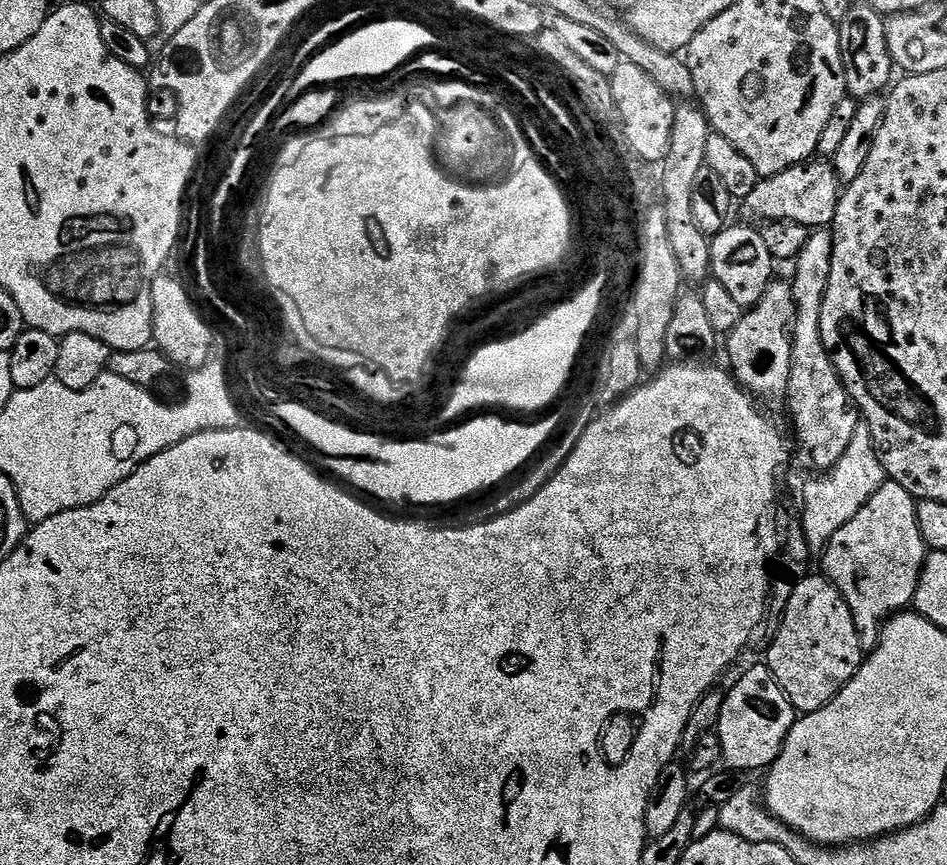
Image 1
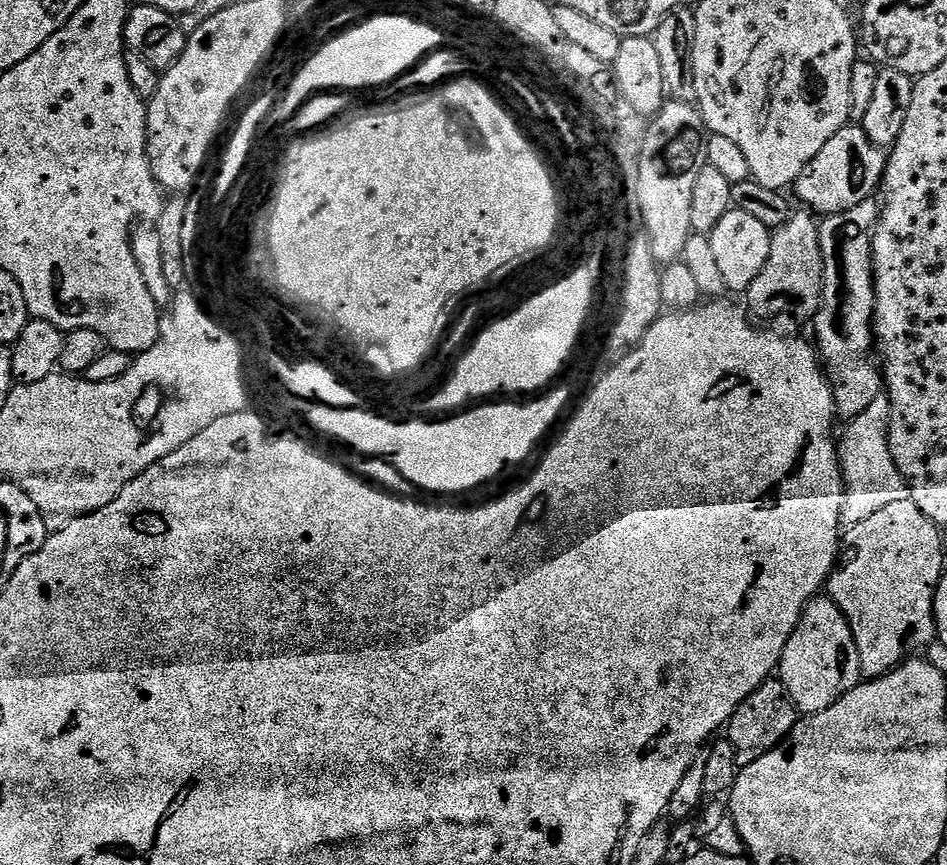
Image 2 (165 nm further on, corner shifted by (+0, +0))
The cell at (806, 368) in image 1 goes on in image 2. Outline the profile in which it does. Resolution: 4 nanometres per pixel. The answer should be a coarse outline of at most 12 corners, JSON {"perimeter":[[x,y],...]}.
{"perimeter":[[875,199],[823,217],[815,347],[836,415],[885,391],[874,352]]}

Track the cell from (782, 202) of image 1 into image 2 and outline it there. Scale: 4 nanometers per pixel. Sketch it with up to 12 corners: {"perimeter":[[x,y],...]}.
{"perimeter":[[849,122],[796,179],[821,217],[877,195],[885,149]]}

